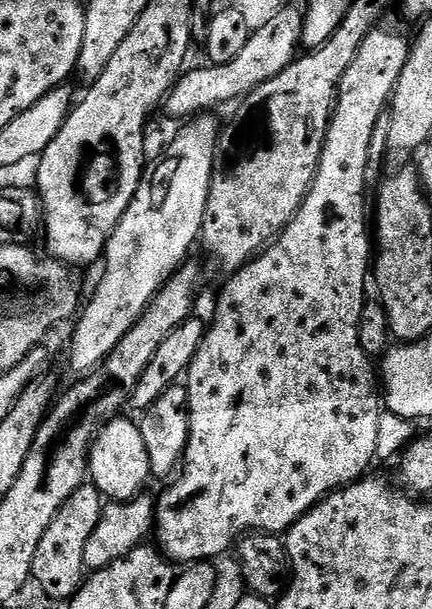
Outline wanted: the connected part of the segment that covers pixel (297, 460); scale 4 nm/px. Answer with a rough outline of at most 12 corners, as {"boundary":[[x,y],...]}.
{"boundary":[[375,28],[301,208],[227,277],[156,498],[171,563],[285,535],[378,458]]}

